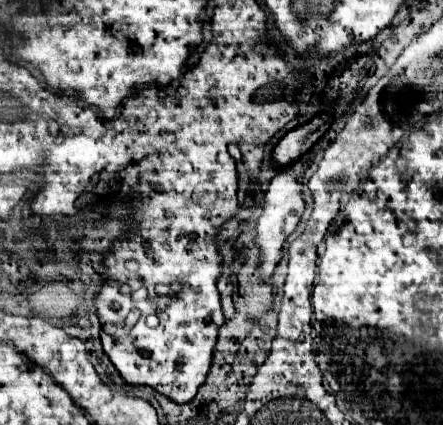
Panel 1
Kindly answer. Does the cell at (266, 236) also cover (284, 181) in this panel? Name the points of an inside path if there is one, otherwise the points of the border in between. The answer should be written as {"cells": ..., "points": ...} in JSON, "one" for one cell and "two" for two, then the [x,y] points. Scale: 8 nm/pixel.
{"cells":"one","points":[[273,220]]}

